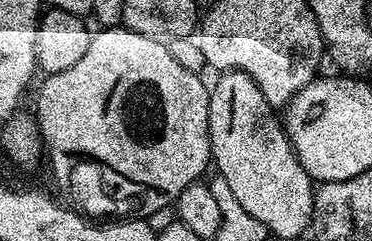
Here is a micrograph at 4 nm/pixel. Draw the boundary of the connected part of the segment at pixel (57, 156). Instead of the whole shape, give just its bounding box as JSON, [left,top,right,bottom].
[32,27,211,221]

